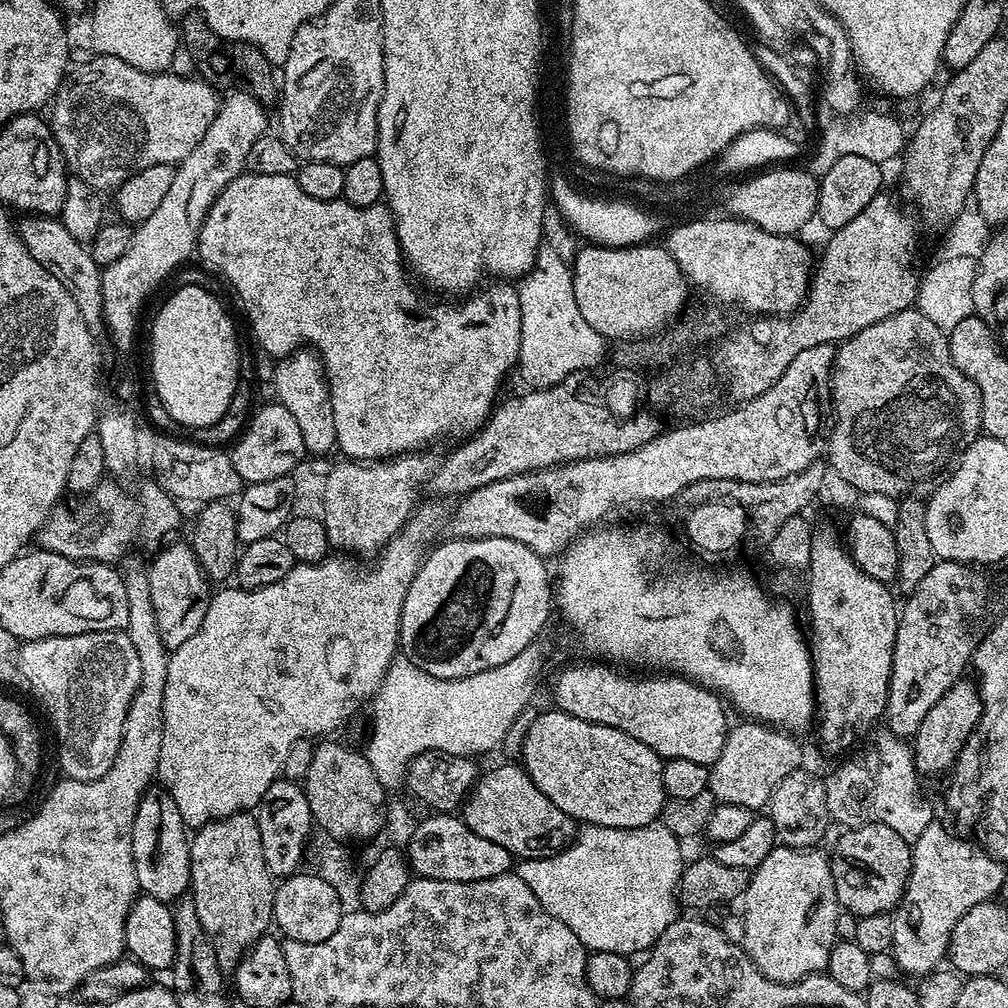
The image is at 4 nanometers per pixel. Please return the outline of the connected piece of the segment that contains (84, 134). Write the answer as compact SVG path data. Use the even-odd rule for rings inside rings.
M97 54L93 55L92 58L93 60L88 60L85 64L78 65L77 68L75 65L67 73L64 83L61 84L60 89L56 92L50 104L50 109L52 108L52 116L50 115L52 136L58 142L60 152L64 156L67 171L71 175L76 176L82 182L88 183L97 190L104 190L104 188L115 190L120 187L122 182L126 182L126 178L130 178L135 172L142 170L146 166L154 166L155 164L171 164L175 166L179 164L180 161L186 158L186 154L190 154L190 150L194 150L194 146L198 146L198 142L202 142L202 134L206 134L206 130L210 130L210 122L214 122L216 111L220 109L222 103L217 89L213 88L212 85L199 78L187 80L184 76L175 76L175 71L172 70L146 73L135 69L134 66L127 65L120 58Z

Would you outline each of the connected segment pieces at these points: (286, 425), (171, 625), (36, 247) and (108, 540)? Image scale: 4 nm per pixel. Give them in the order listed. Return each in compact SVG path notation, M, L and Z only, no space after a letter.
M278 402L271 403L262 405L260 409L257 407L251 413L244 431L230 448L234 470L238 470L245 485L292 476L295 468L300 464L300 459L305 459L306 456L302 430L298 427L294 414L290 414L290 410L286 410L286 406Z
M168 542L155 553L152 565L147 565L150 582L150 602L154 605L154 619L158 622L158 634L169 650L182 646L202 626L210 599L210 581L205 576L191 543L172 544Z
M26 216L21 220L23 221L17 223L17 232L20 240L30 251L30 256L38 262L38 266L42 266L42 270L54 274L54 278L58 278L58 282L66 286L78 310L82 310L82 318L86 326L93 330L99 329L104 319L100 278L102 268L94 262L91 249L74 238L57 217Z
M105 478L94 486L94 490L73 499L76 501L72 505L57 504L40 527L39 547L46 552L62 554L62 558L110 565L115 565L116 560L123 558L124 551L135 544L159 549L180 524L177 501L155 482L142 485L137 496L131 496L120 484L123 483Z

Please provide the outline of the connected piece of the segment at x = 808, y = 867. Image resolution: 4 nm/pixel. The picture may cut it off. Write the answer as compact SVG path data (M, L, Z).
M777 846L762 858L762 862L751 869L748 888L745 889L742 903L744 917L745 952L762 975L779 984L793 984L803 976L823 973L828 966L830 950L838 939L836 933L836 912L841 911L834 890L832 865L829 857L816 848L785 848Z

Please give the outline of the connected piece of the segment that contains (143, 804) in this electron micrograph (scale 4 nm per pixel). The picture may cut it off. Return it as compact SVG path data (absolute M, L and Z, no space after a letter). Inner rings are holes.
M150 786L138 802L138 814L134 814L132 831L134 874L143 895L165 902L176 902L189 891L192 882L189 843L189 833L172 795L163 786Z

